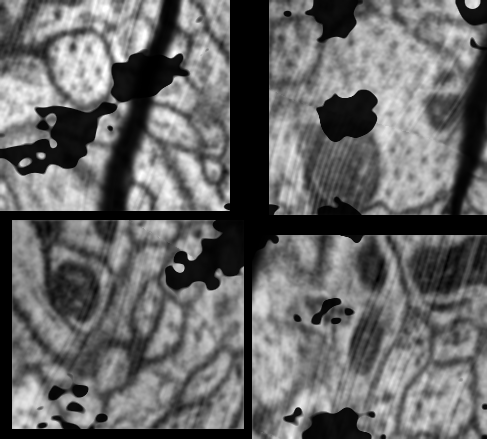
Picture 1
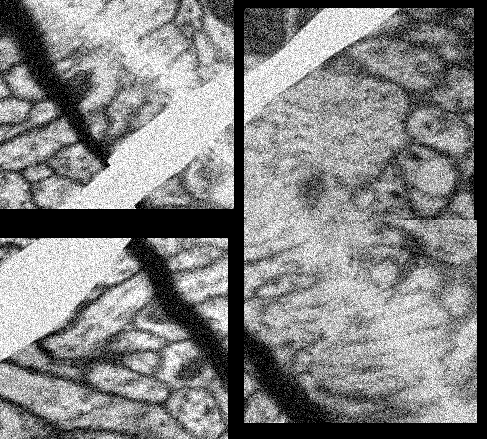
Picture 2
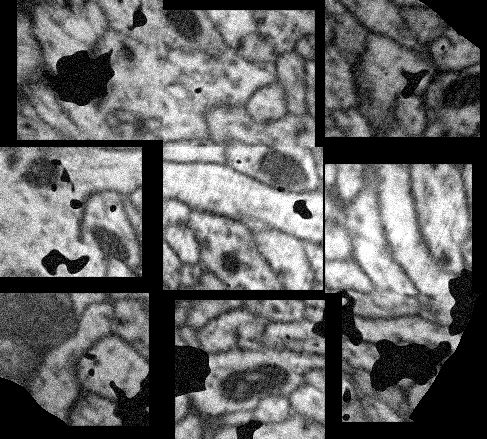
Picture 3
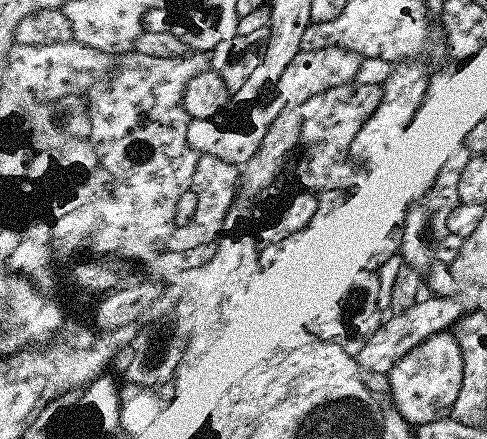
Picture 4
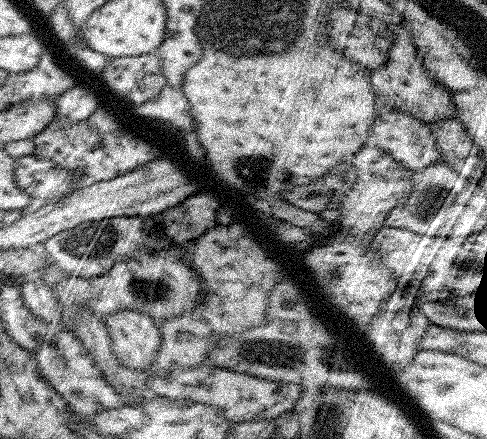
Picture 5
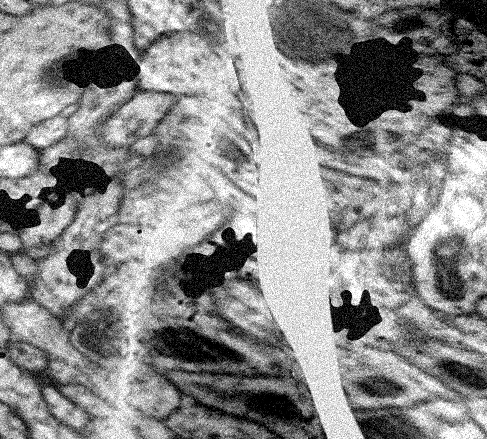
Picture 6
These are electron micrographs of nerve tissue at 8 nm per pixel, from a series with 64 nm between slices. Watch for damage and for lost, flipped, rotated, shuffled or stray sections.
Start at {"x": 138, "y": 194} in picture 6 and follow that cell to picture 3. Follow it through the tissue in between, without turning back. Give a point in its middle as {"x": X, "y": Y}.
{"x": 182, "y": 240}

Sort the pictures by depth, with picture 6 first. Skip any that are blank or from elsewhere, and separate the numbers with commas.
6, 1, 5, 3, 2, 4

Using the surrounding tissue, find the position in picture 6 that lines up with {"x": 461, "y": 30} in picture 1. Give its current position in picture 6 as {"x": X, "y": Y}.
{"x": 442, "y": 148}

